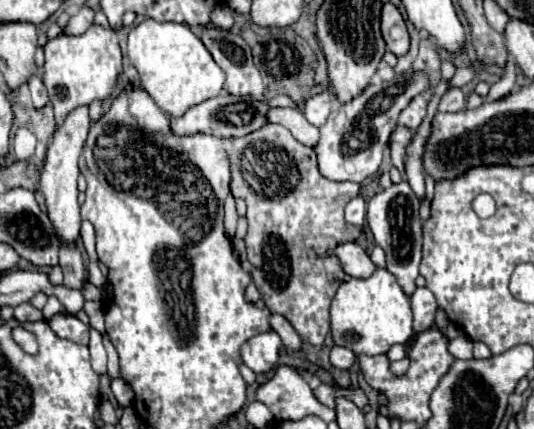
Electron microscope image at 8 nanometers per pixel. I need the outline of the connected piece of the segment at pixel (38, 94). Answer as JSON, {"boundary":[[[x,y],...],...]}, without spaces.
{"boundary":[[[32,74],[32,76],[30,76],[28,86],[30,86],[32,106],[34,106],[34,108],[42,108],[44,104],[48,104],[48,92],[46,92],[46,86],[44,86],[44,82],[42,82],[42,78],[40,78],[38,74]]]}

